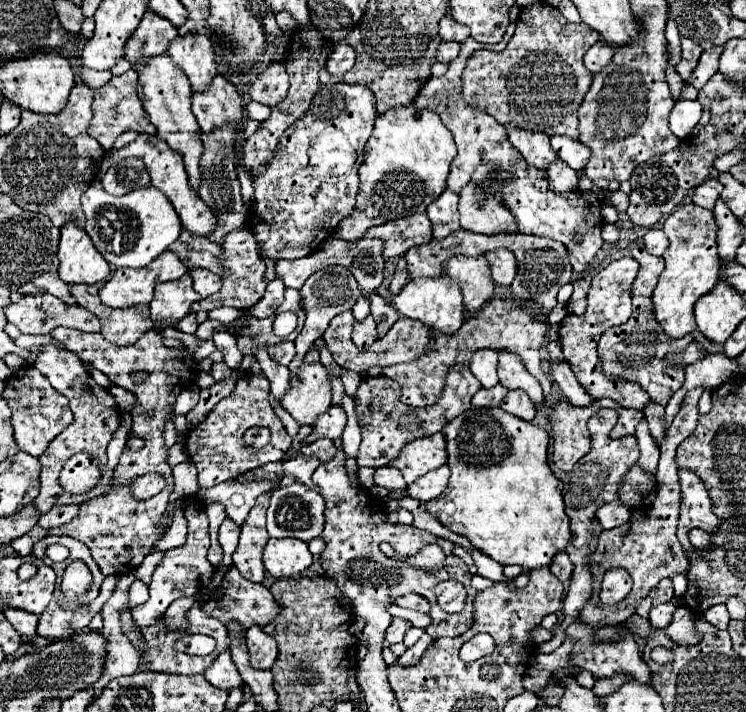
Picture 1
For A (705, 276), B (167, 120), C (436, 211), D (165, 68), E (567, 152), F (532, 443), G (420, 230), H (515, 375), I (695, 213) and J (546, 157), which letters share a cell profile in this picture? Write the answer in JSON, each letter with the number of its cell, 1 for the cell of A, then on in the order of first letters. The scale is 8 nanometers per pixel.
{"A":1,"B":2,"C":3,"D":2,"E":4,"F":5,"G":6,"H":7,"I":1,"J":8}

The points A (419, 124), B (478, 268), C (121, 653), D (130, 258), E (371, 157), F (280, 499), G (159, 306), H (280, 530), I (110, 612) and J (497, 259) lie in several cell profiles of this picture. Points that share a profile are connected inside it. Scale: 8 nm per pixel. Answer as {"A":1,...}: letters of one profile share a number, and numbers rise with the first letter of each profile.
{"A":1,"B":2,"C":3,"D":4,"E":1,"F":5,"G":6,"H":5,"I":3,"J":7}

